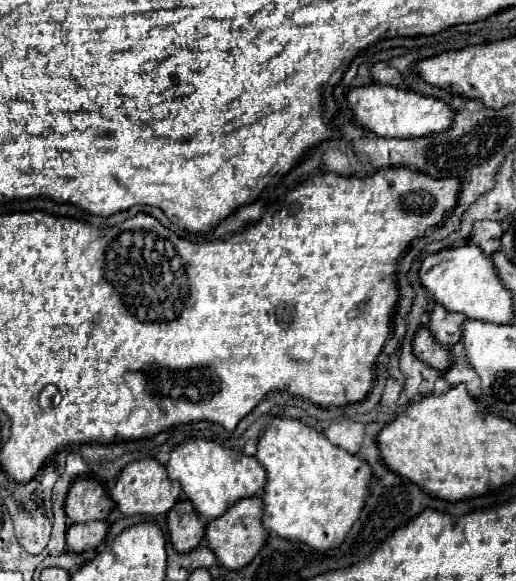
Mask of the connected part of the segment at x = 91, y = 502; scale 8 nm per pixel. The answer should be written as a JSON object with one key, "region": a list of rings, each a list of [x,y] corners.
{"region":[[[95,478],[75,480],[65,500],[65,512],[71,522],[105,520],[113,506],[115,502],[111,502],[105,486]]]}

